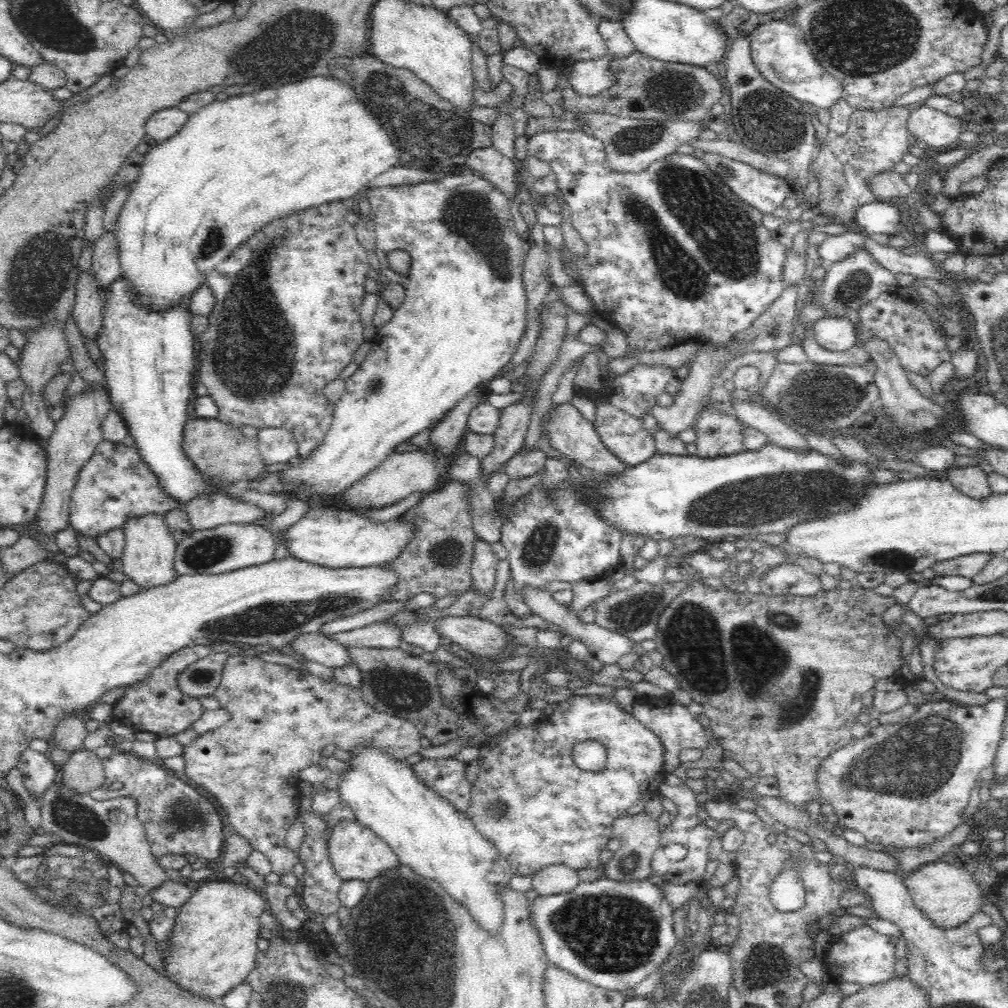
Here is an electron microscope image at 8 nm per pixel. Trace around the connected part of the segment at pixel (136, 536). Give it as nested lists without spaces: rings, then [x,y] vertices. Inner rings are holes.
[[[149,514],[129,518],[122,527],[125,545],[121,559],[126,579],[133,580],[140,589],[149,589],[167,585],[180,575],[173,565],[177,542],[166,526],[164,515]]]

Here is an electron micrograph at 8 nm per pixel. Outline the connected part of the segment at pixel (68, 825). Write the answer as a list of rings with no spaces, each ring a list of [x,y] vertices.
[[[60,772],[58,776],[46,787],[40,798],[42,827],[40,833],[50,833],[54,835],[59,842],[70,846],[80,845],[90,850],[96,851],[103,859],[109,863],[119,866],[123,872],[133,875],[140,885],[146,886],[149,890],[160,886],[169,881],[164,868],[157,864],[155,856],[151,853],[150,843],[145,834],[145,827],[141,824],[138,817],[138,801],[134,797],[118,797],[108,800],[94,800],[88,793],[76,793],[60,783]]]

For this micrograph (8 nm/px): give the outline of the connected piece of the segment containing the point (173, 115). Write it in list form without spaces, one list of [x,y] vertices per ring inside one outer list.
[[[163,108],[155,112],[144,125],[145,134],[154,140],[165,141],[174,136],[187,123],[189,114],[179,108]]]

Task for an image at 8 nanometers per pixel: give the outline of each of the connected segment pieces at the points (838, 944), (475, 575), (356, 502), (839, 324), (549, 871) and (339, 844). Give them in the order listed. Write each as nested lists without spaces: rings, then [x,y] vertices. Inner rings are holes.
[[[868,925],[854,928],[835,935],[822,956],[823,965],[829,969],[831,976],[843,982],[860,984],[861,986],[884,983],[895,978],[896,955],[894,955],[897,938],[874,931]]]
[[[477,538],[470,566],[472,590],[477,590],[484,594],[494,590],[494,578],[498,561],[498,557],[492,551],[492,546],[488,542]]]
[[[416,449],[413,451],[394,451],[387,456],[375,469],[372,469],[366,476],[352,484],[342,497],[346,506],[352,511],[358,512],[362,509],[388,508],[391,504],[403,500],[413,493],[431,493],[438,482],[440,471],[436,467],[434,451]]]
[[[825,316],[813,324],[818,347],[832,352],[843,352],[856,345],[856,327],[844,316]]]
[[[550,865],[532,875],[532,889],[539,895],[568,892],[579,882],[578,873],[566,865]]]
[[[341,820],[340,824],[329,831],[327,843],[329,857],[336,874],[345,880],[362,880],[368,882],[384,871],[391,871],[400,863],[397,854],[388,843],[384,843],[370,828],[365,828],[358,820]]]

